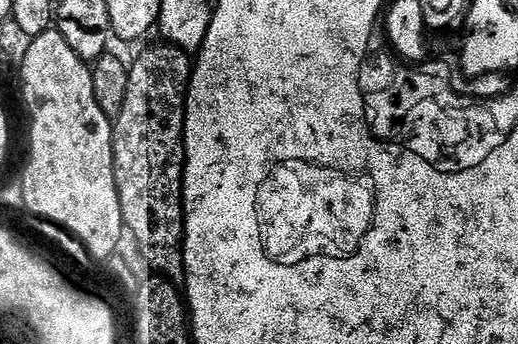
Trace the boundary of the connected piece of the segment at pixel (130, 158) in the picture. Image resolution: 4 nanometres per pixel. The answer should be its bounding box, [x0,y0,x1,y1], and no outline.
[113,45,192,285]

